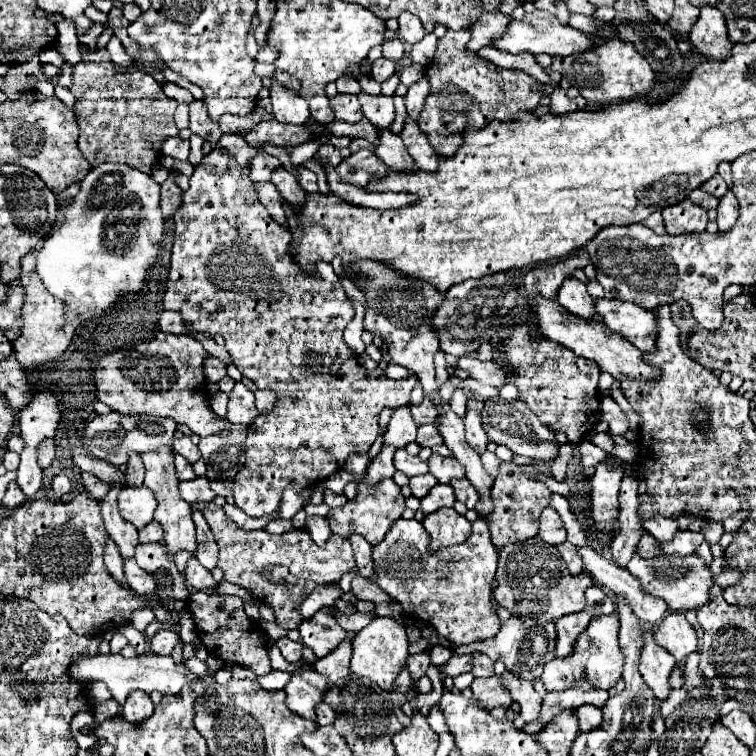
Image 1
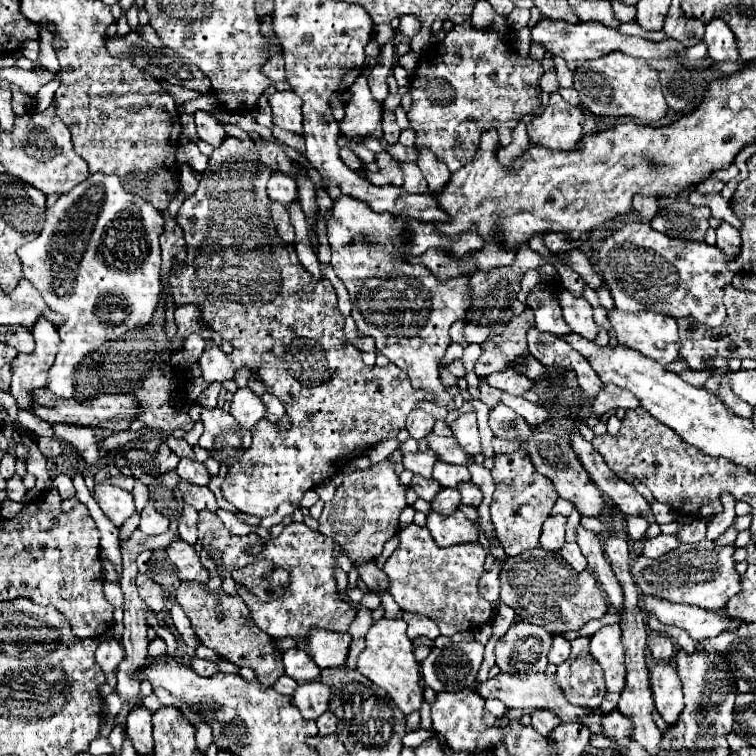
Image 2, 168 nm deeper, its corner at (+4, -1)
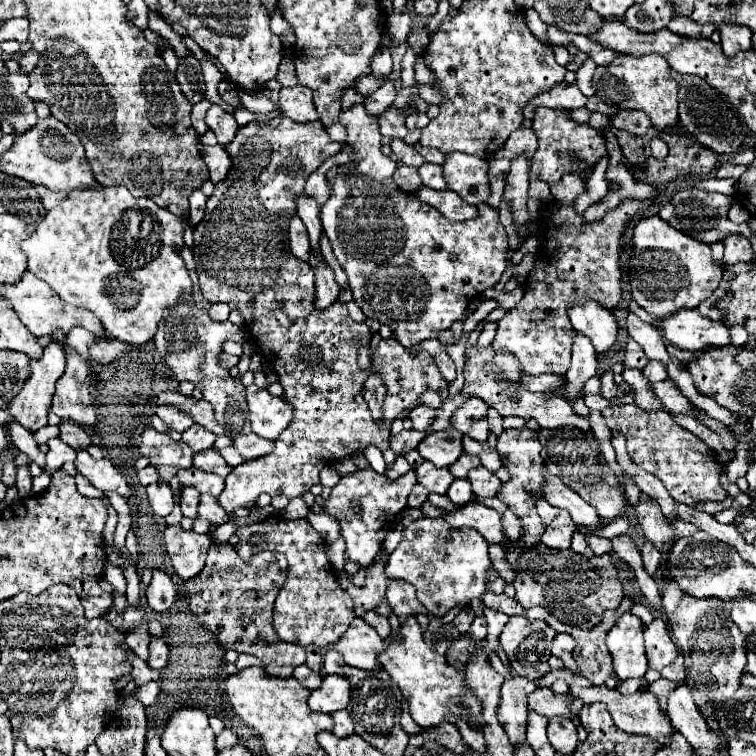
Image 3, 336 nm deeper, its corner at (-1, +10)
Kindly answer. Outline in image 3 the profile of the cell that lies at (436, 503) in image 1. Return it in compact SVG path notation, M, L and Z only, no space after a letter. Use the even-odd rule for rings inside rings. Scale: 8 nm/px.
M454 480L452 486L448 488L448 494L446 494L456 506L462 506L462 504L468 504L472 500L472 488L468 484L468 480Z

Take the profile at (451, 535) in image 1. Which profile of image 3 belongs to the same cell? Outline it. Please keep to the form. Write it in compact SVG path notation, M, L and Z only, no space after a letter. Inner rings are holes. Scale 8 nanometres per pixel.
M468 502L464 506L458 506L452 512L444 512L442 518L448 522L450 528L474 528L478 530L490 544L502 544L506 546L508 538L502 536L502 522L500 514L492 508L486 508L478 502Z

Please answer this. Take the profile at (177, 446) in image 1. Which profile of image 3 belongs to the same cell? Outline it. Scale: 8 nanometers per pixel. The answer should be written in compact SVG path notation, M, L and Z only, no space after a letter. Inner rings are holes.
M192 424L184 434L182 434L182 442L186 442L194 452L202 452L208 450L214 444L216 436L212 432L208 432L206 428L202 428L200 424Z

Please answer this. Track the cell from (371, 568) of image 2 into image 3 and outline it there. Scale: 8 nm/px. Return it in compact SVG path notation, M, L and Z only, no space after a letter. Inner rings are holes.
M388 578L388 588L386 588L386 600L392 606L392 612L404 620L404 616L410 614L420 614L426 612L426 608L416 600L416 592L410 582Z

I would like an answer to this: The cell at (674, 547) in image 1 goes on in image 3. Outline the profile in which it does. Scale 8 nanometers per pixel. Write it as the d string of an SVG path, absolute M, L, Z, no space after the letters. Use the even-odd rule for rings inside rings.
M646 540L644 546L642 546L642 562L644 562L644 568L648 570L648 574L654 574L656 568L660 566L660 558L662 558L662 552L650 542Z

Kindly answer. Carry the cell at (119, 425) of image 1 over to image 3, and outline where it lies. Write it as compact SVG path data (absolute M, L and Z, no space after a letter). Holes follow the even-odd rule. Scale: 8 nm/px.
M156 432L156 462L150 462L156 466L158 476L168 482L180 468L192 466L194 452L184 444L170 438L170 434L158 434Z

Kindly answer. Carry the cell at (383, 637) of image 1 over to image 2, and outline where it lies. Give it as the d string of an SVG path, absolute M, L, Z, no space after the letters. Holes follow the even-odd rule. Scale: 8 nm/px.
M383 617L373 623L373 627L367 633L365 643L367 645L365 645L363 653L359 655L357 669L369 681L383 687L389 693L389 697L393 699L393 703L403 711L405 717L411 715L413 711L419 711L425 687L421 687L421 683L419 683L419 679L421 679L419 667L421 665L413 655L415 647L411 643L411 639L407 637L407 623L403 619L385 619Z

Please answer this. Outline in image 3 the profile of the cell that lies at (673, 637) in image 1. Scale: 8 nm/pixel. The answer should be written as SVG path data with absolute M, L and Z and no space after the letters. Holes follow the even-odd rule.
M654 618L652 624L644 628L644 642L650 668L654 670L662 670L678 656L678 648L670 640L670 630L662 618Z

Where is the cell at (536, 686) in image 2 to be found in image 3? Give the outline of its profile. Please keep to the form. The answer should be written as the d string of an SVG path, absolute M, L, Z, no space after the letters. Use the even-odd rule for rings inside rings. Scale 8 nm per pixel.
M566 666L562 668L550 668L540 680L536 680L536 688L550 688L556 680L566 680L568 688L570 688L570 696L574 698L580 698L584 704L594 704L594 702L602 702L606 704L612 720L616 722L618 728L622 728L624 732L634 732L634 734L648 734L652 736L654 740L658 742L664 742L664 736L672 732L672 724L668 720L668 716L658 708L658 702L656 698L650 694L650 692L644 692L644 694L632 694L632 696L620 696L616 690L610 690L606 688L604 684L598 688L594 684L590 684L590 680L578 676L578 674L572 674Z

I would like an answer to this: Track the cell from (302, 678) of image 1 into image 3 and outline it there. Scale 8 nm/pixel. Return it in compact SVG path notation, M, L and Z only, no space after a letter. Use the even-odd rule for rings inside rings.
M322 676L322 684L316 690L310 690L308 696L308 708L312 712L334 712L340 708L346 708L350 700L350 682L344 676Z

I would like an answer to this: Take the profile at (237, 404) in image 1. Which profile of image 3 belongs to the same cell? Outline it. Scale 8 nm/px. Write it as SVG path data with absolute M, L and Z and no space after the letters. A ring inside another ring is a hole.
M254 384L246 386L246 402L252 432L260 438L276 440L276 436L280 436L294 418L294 408L286 398L272 396L268 390Z

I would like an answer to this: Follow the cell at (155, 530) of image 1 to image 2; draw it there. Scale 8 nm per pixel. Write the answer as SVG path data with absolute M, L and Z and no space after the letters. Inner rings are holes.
M151 503L145 505L143 513L141 513L141 525L139 529L147 535L159 535L165 533L169 529L169 519L163 517L155 507L151 507Z

